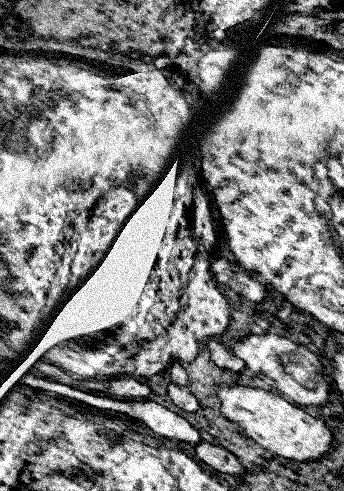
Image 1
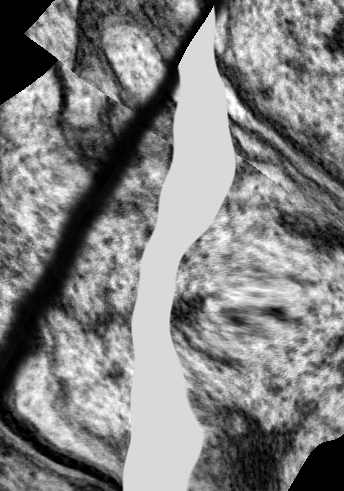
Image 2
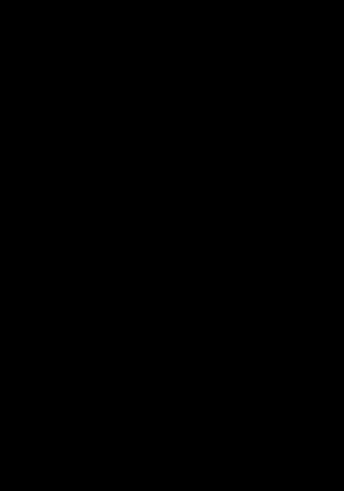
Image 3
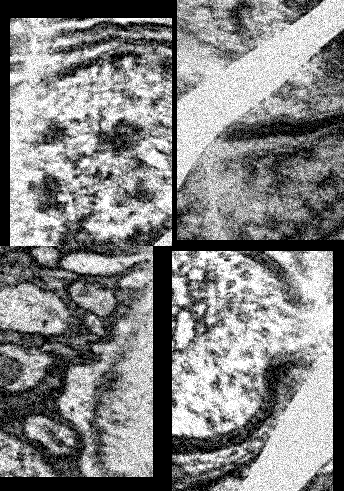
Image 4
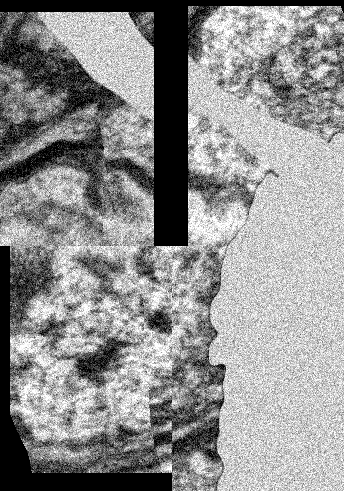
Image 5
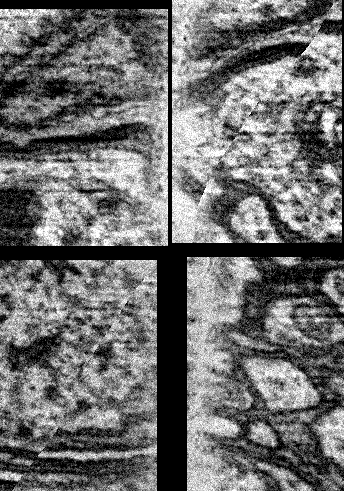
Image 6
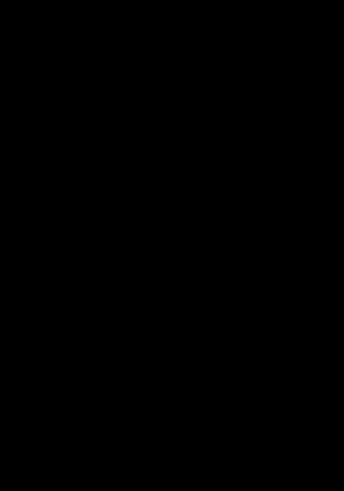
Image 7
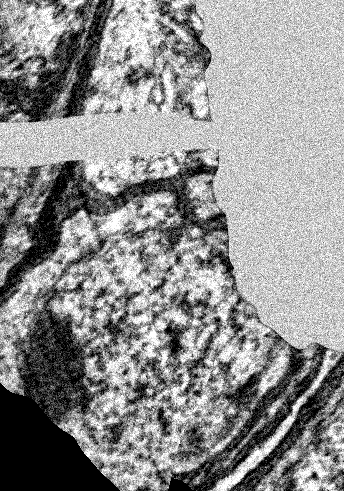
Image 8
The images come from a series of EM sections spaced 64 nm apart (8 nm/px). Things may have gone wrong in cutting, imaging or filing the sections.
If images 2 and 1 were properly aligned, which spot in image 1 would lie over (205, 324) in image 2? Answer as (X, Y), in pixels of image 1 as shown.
(82, 208)

